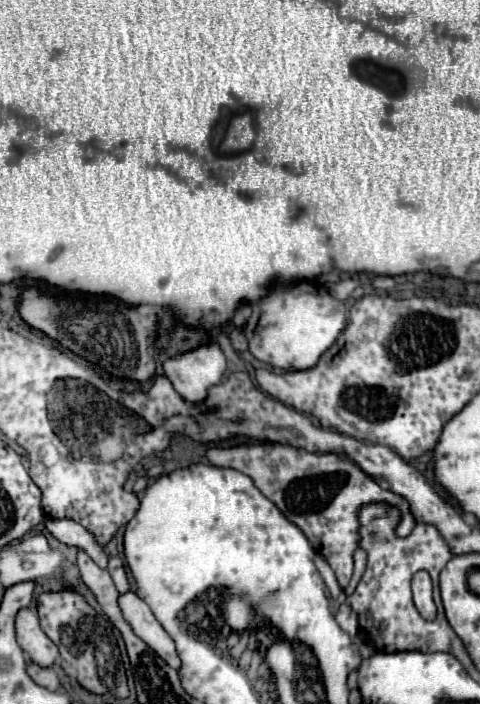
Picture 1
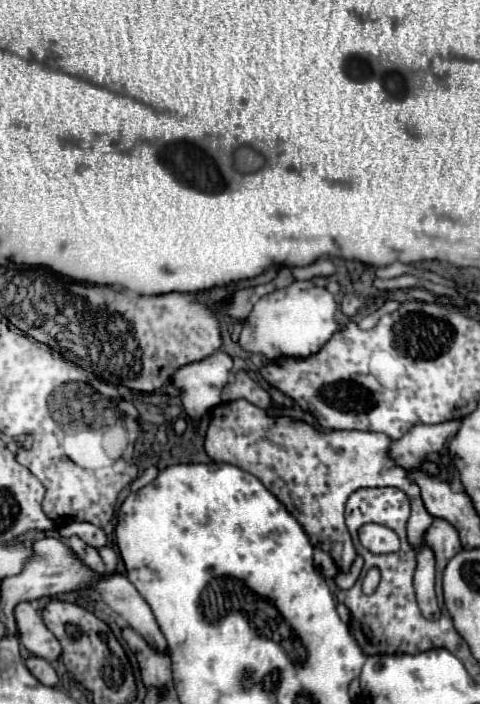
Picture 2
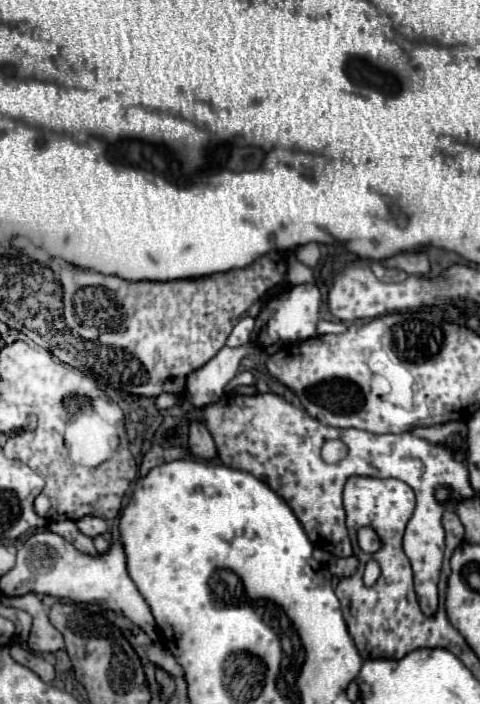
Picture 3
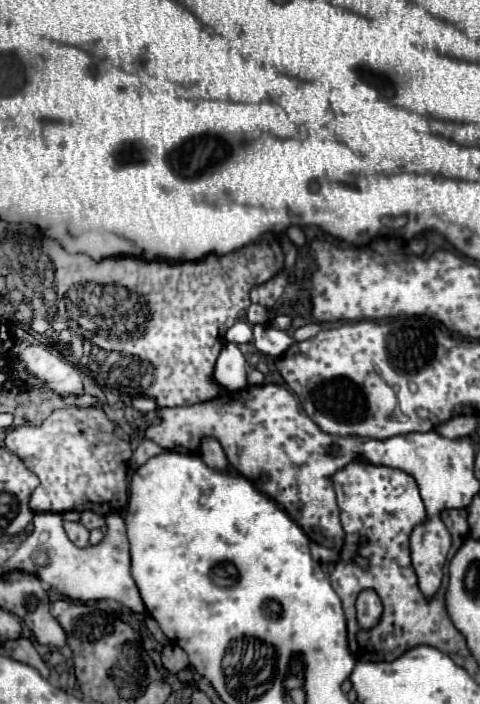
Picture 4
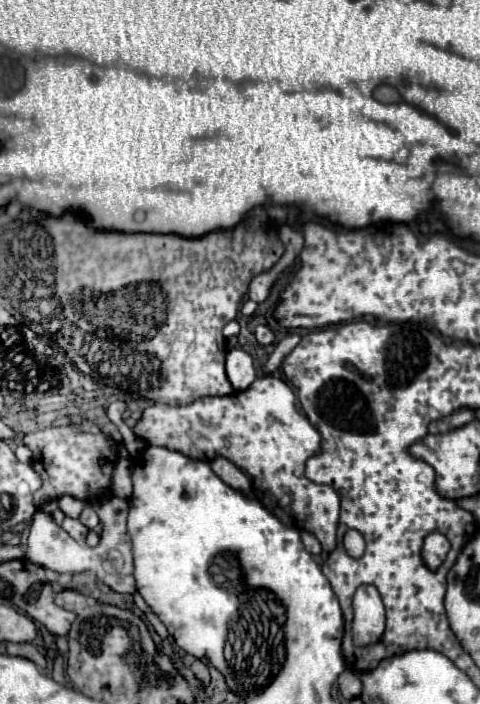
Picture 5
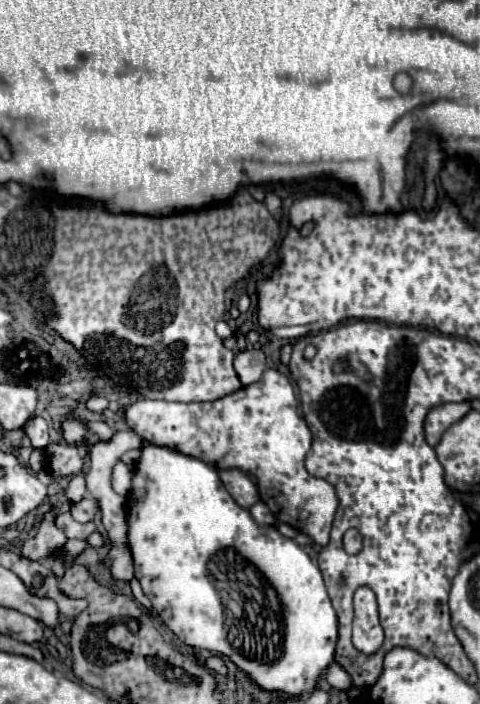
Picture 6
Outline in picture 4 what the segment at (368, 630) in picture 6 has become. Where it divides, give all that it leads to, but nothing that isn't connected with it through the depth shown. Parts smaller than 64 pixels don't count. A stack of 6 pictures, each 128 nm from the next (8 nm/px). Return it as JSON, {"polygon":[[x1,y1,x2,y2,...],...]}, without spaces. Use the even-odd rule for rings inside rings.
{"polygon":[[363,590,356,599,358,624,364,630,374,628,382,616,382,602,374,590]]}

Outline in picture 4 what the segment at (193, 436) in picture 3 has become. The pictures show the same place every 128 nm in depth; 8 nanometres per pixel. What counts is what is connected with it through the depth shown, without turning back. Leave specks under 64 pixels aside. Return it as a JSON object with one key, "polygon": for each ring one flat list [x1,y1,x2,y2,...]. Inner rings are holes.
{"polygon":[[204,438,204,440,202,440,200,450,202,450,202,454,200,454,200,456,202,456,202,460,204,460,210,468,220,470,220,472,226,472,226,468,228,468,228,460,226,460,224,450,222,450,222,446,220,446,220,442,218,442,218,440]]}

